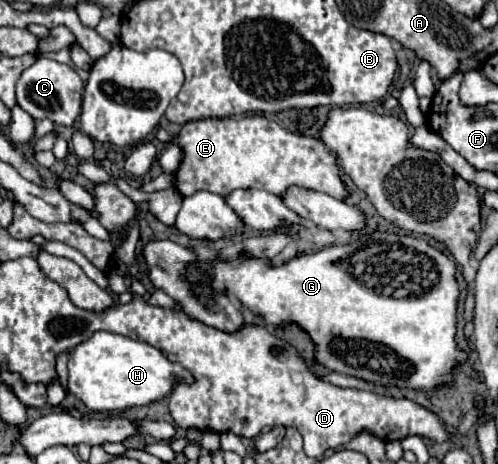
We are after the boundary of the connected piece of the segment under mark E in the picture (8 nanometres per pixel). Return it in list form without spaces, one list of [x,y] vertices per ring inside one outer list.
[[[252,115],[252,117],[224,117],[224,119],[190,121],[182,127],[176,143],[184,153],[182,163],[178,171],[174,173],[176,191],[182,197],[190,197],[196,191],[210,191],[210,193],[228,197],[234,189],[264,189],[264,191],[270,191],[282,197],[294,185],[302,189],[322,191],[340,201],[344,201],[350,195],[338,173],[338,157],[326,147],[324,141],[310,137],[310,135],[292,133],[266,117]]]

